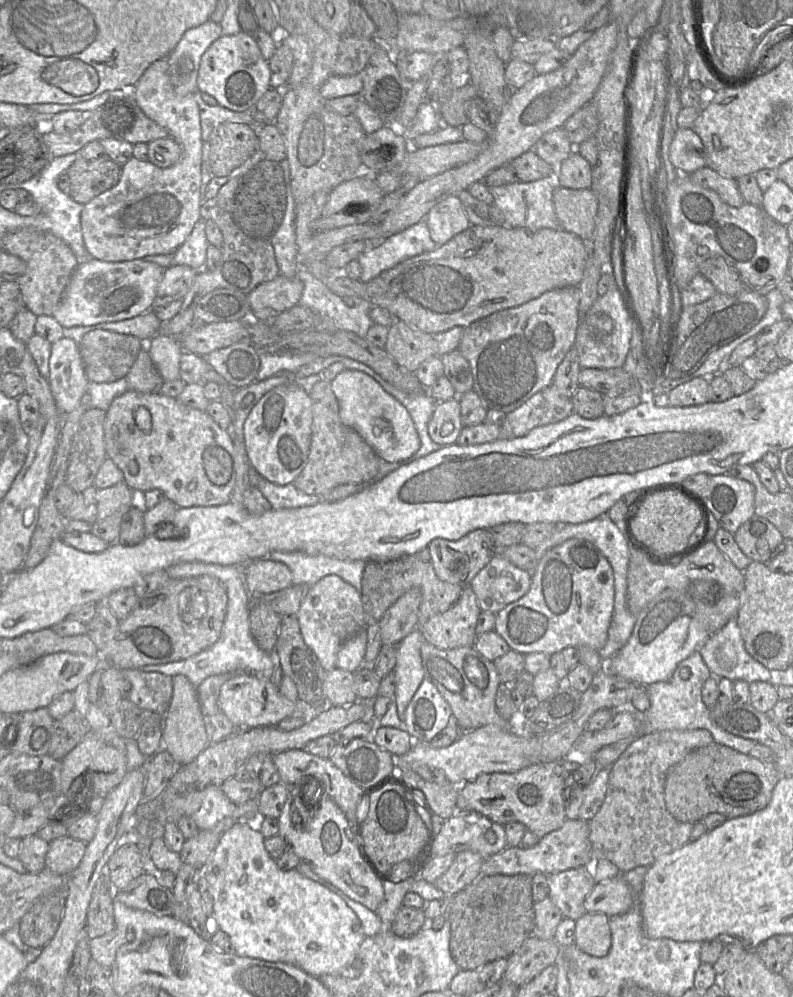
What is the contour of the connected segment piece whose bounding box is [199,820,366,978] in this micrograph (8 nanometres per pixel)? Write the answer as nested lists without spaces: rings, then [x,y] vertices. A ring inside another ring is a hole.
[[[238,821],[221,835],[211,857],[199,869],[213,897],[215,924],[230,937],[239,956],[298,966],[316,978],[345,974],[366,938],[357,915],[341,897],[296,869],[281,870],[266,851],[264,839],[255,822]]]

